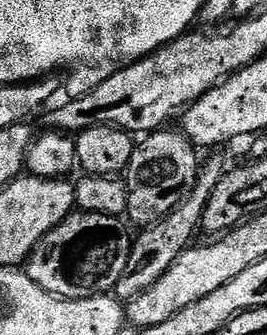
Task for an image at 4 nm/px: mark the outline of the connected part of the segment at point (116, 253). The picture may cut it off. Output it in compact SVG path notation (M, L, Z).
M73 210L38 241L26 260L26 274L34 285L59 299L81 299L115 292L122 273L126 273L132 252L134 235L127 229L123 218Z

